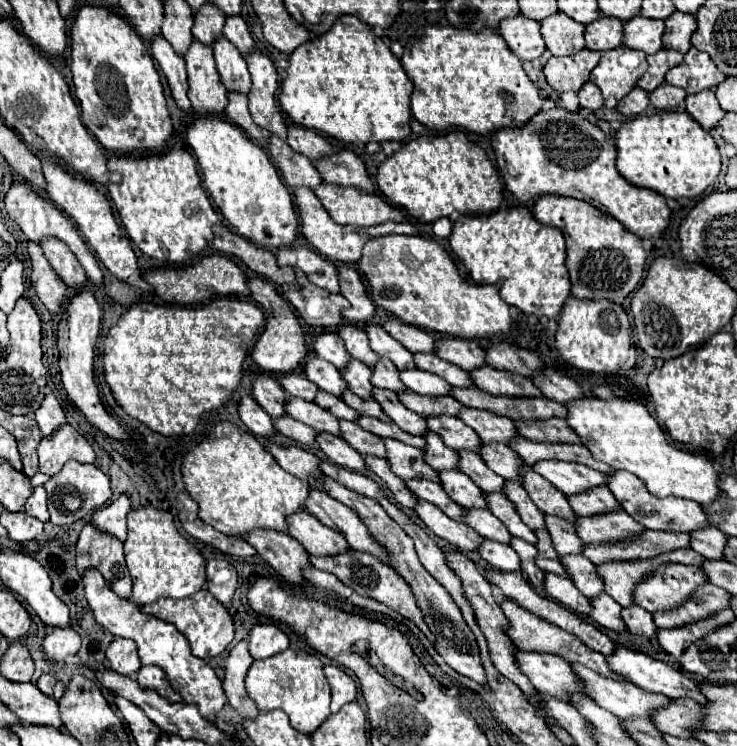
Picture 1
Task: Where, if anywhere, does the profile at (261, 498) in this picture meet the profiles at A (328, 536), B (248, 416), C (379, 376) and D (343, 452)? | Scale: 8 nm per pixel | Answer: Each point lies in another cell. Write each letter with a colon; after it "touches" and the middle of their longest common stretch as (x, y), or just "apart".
A: touches (289, 516)
B: touches (250, 432)
C: apart
D: apart

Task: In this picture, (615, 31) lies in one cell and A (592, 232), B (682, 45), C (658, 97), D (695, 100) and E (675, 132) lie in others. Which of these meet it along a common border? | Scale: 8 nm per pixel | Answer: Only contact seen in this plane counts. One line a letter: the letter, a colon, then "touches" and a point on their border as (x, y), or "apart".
A: apart
B: apart
C: apart
D: apart
E: apart

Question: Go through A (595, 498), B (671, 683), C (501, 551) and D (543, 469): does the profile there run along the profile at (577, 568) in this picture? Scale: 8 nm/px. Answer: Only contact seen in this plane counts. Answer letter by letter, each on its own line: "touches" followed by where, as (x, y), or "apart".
A: apart
B: apart
C: apart
D: apart

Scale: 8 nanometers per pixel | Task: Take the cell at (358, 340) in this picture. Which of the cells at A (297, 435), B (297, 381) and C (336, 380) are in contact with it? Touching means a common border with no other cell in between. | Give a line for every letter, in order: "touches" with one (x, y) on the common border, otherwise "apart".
A: apart
B: apart
C: apart

